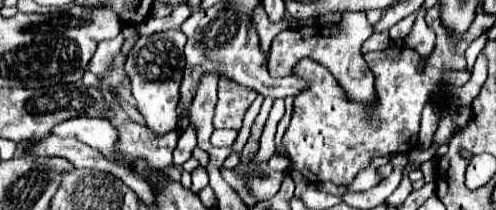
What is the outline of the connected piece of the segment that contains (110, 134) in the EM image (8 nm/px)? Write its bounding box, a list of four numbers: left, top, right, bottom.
[53,116,119,158]

